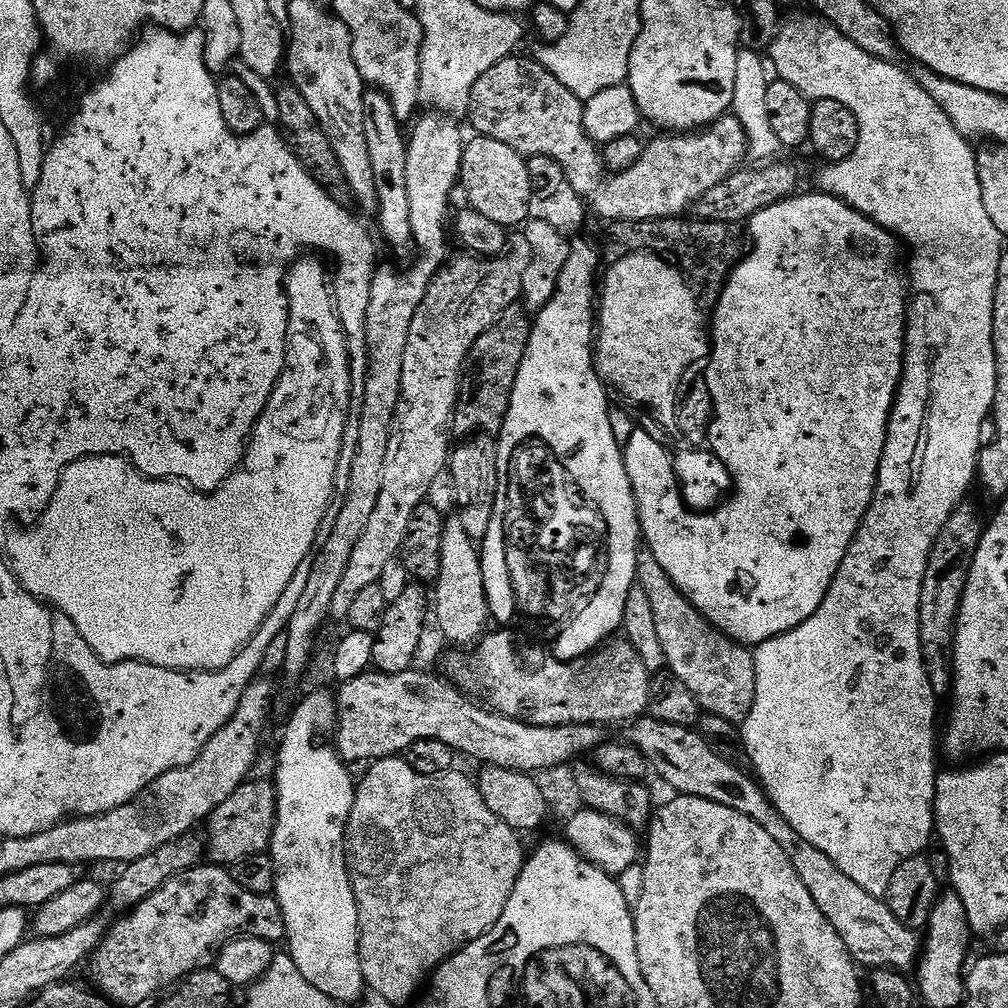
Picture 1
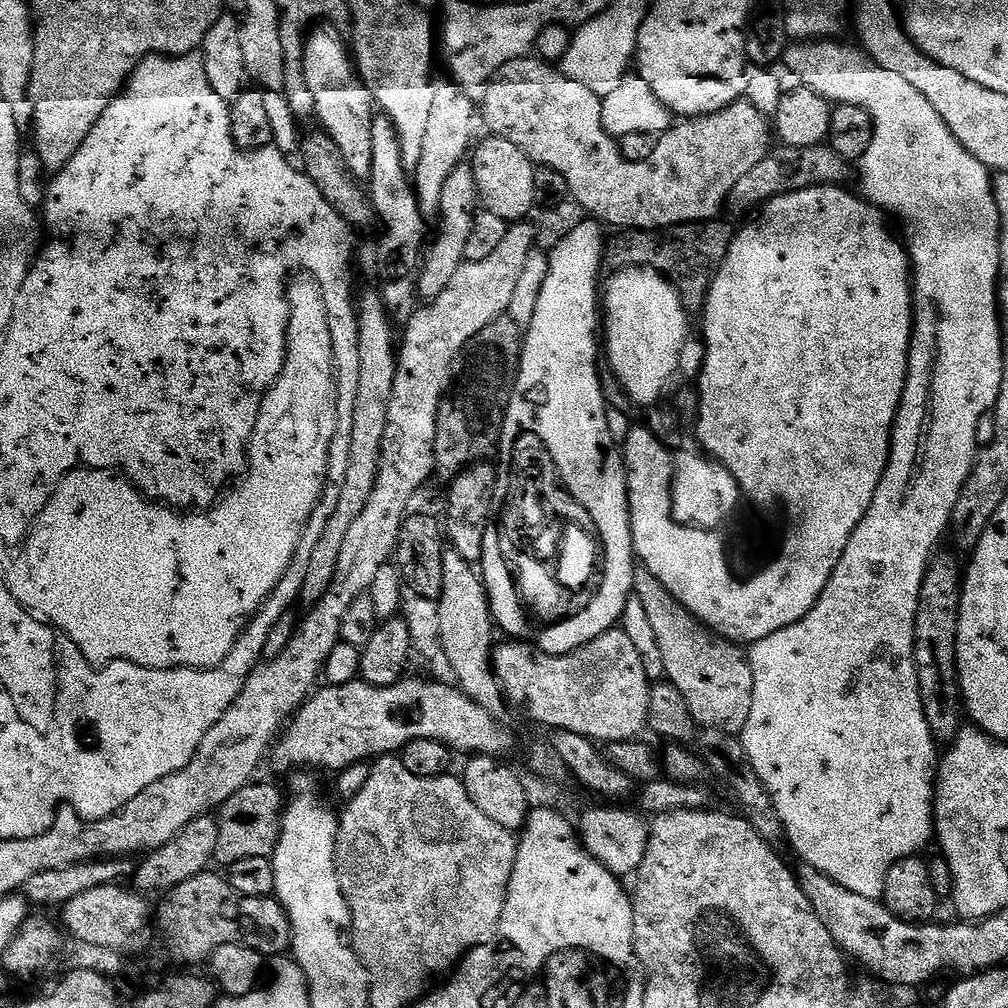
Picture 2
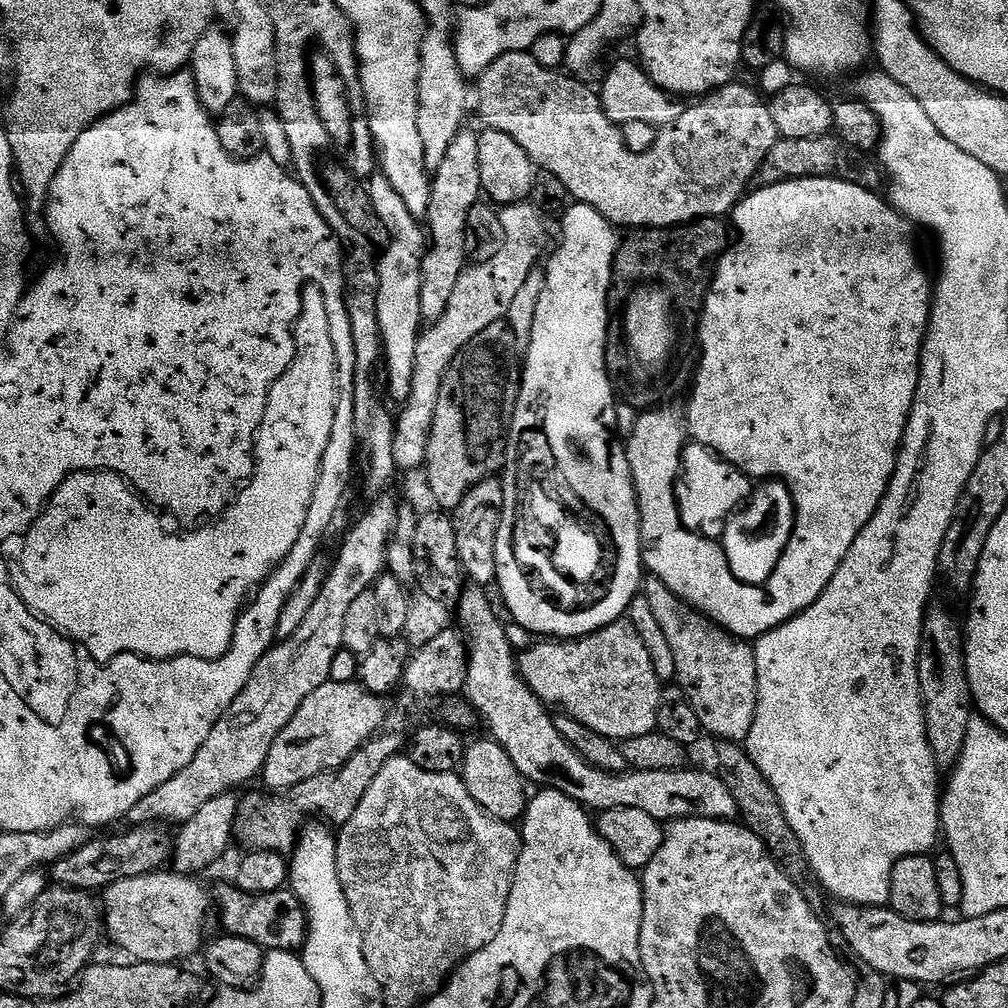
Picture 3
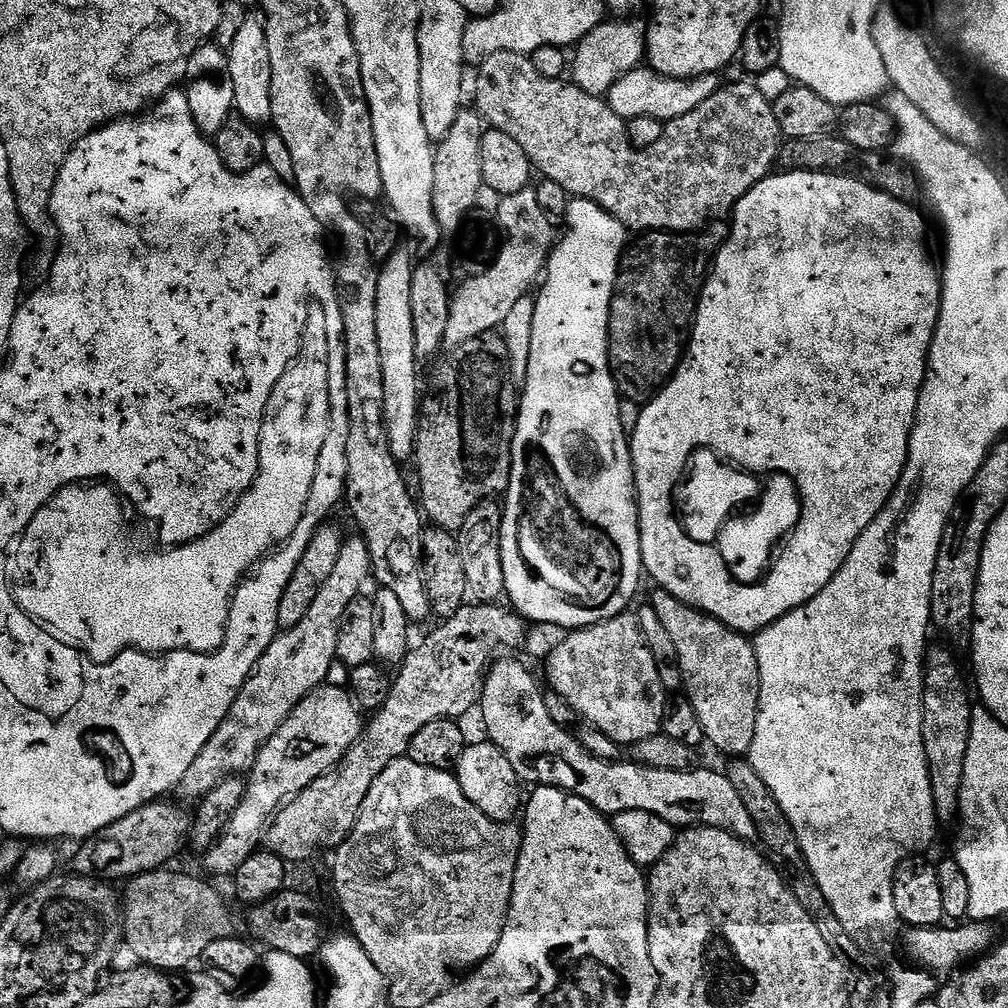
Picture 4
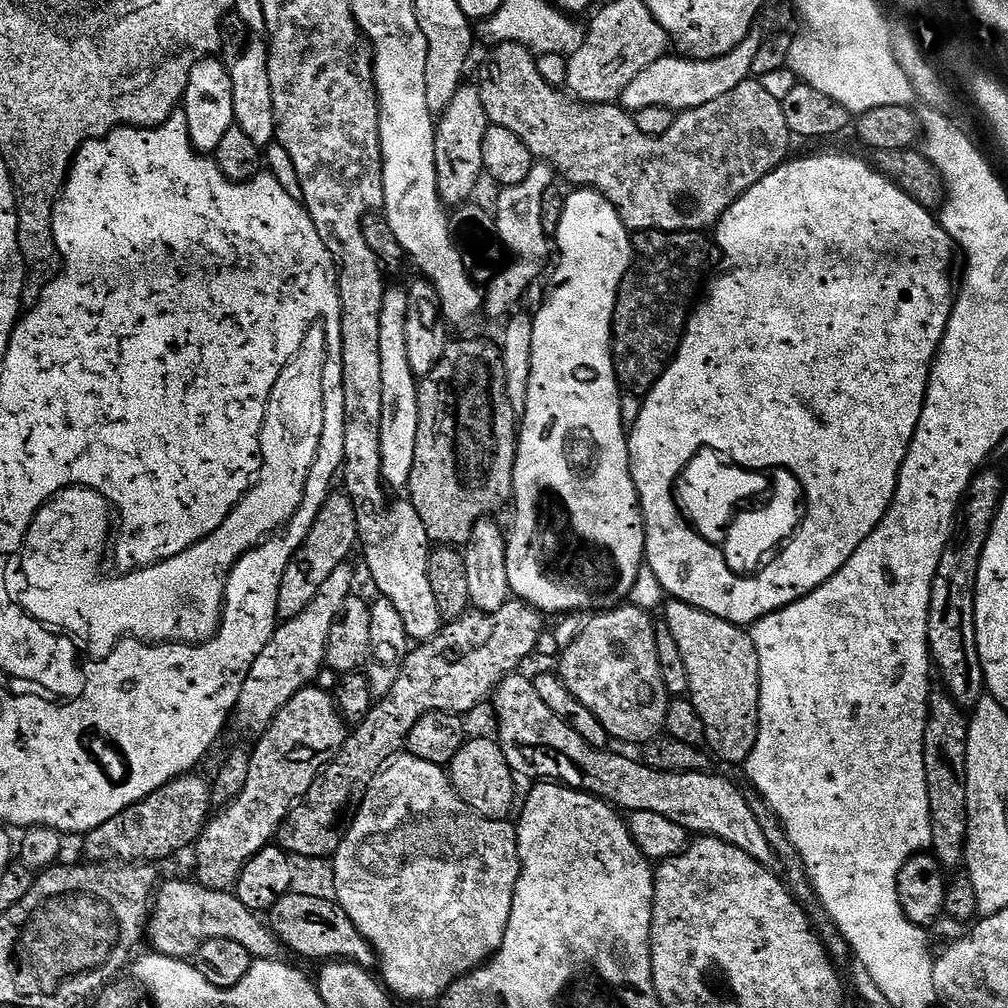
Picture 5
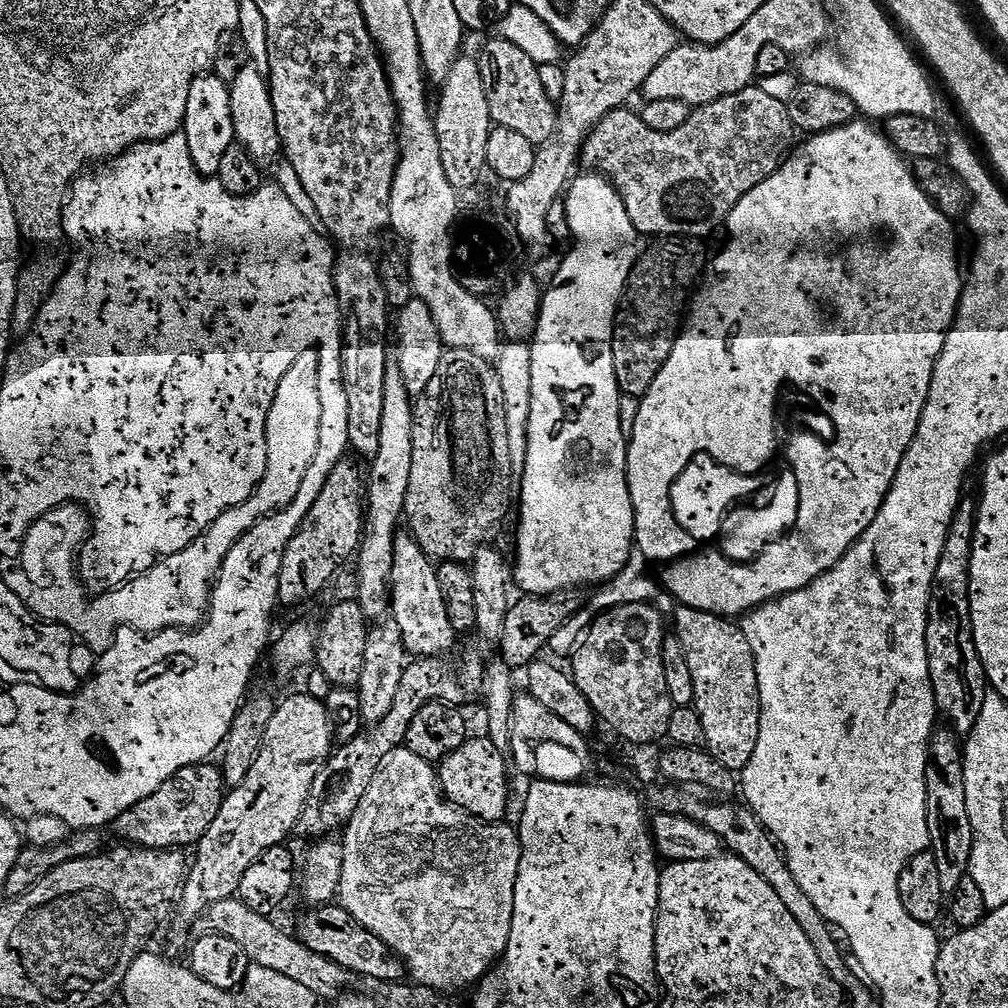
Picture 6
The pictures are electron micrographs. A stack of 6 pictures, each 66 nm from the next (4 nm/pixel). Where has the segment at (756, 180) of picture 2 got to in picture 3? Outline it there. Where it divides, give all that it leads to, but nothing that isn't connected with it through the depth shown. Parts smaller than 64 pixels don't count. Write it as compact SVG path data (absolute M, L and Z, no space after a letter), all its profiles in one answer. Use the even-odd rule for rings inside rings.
M835 134L818 138L777 139L774 150L770 150L770 154L766 154L762 162L758 173L759 183L761 185L781 184L787 180L805 180L806 178L845 180L854 186L862 186L875 193L879 193L882 188L882 169L879 163L871 155L849 148Z

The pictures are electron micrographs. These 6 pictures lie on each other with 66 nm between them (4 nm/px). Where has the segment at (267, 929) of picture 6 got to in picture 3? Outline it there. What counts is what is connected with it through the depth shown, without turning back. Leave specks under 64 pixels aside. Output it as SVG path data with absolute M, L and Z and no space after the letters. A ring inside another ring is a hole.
M161 870L159 872L151 872L150 874L142 874L138 878L122 878L118 882L114 882L110 887L103 889L102 892L102 928L122 951L125 952L125 957L131 958L133 961L142 964L180 964L188 962L192 955L199 953L205 947L206 939L204 940L204 927L208 924L208 908L210 912L210 892L200 885L199 879L190 876L179 876L177 872L171 870Z

